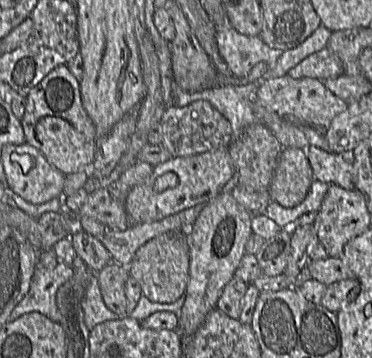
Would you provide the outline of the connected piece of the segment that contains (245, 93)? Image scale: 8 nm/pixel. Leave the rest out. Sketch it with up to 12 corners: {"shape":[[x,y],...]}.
{"shape":[[259,80],[201,92],[179,89],[173,105],[209,102],[233,137],[260,122],[251,109]]}

